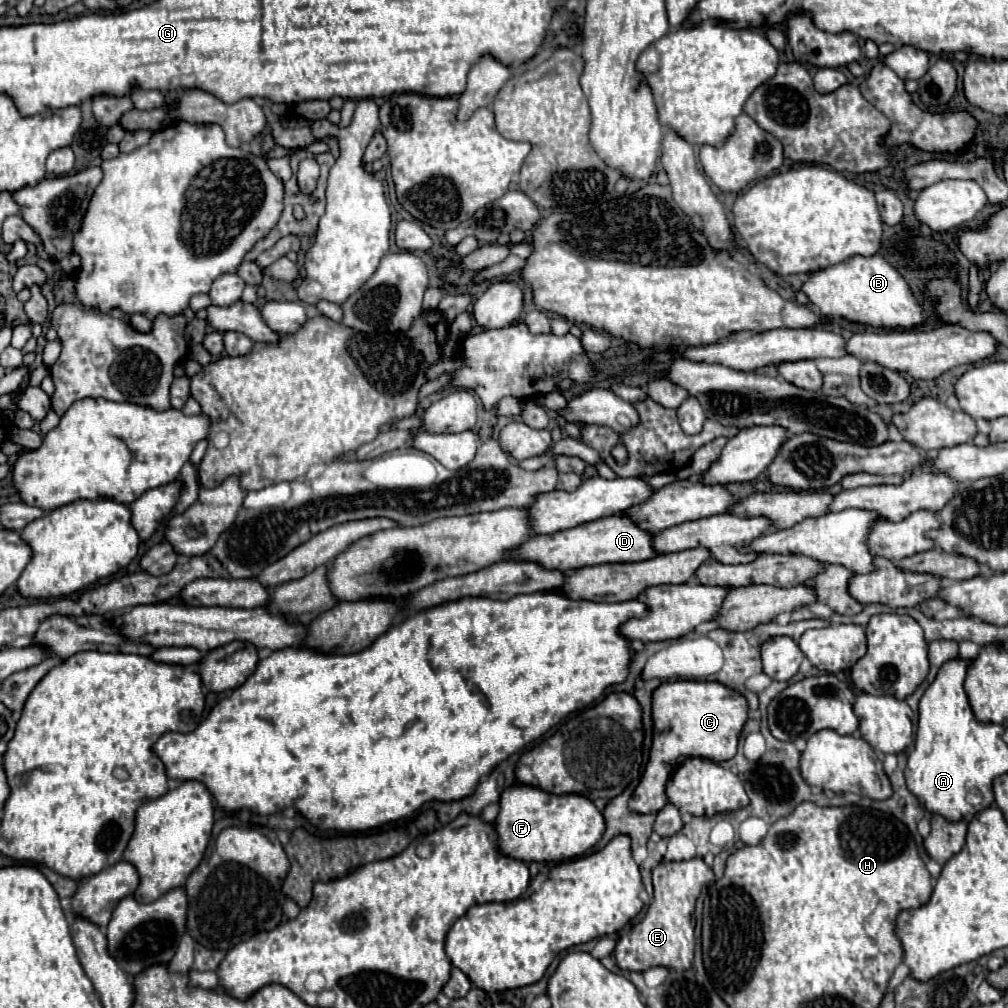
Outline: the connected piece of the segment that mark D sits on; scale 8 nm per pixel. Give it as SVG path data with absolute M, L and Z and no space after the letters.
M609 516L589 524L581 524L577 528L561 530L555 534L537 534L517 556L533 556L533 560L545 560L549 568L583 568L593 564L607 564L607 562L637 562L649 560L659 556L653 548L653 534L643 530L635 520L627 516Z

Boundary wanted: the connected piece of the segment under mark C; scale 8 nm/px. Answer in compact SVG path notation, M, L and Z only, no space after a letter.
M675 680L663 682L653 692L653 746L645 776L635 788L629 808L639 814L659 812L667 804L665 788L667 780L677 764L687 758L699 756L713 762L725 762L737 754L739 734L747 722L749 706L743 694L721 684L721 682L699 682L699 680Z

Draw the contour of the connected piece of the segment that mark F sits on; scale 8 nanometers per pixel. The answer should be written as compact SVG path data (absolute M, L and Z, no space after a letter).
M515 784L501 794L499 816L495 828L499 834L499 848L505 856L523 862L561 862L583 856L591 850L605 832L605 818L597 806L577 794L549 794L535 786Z

